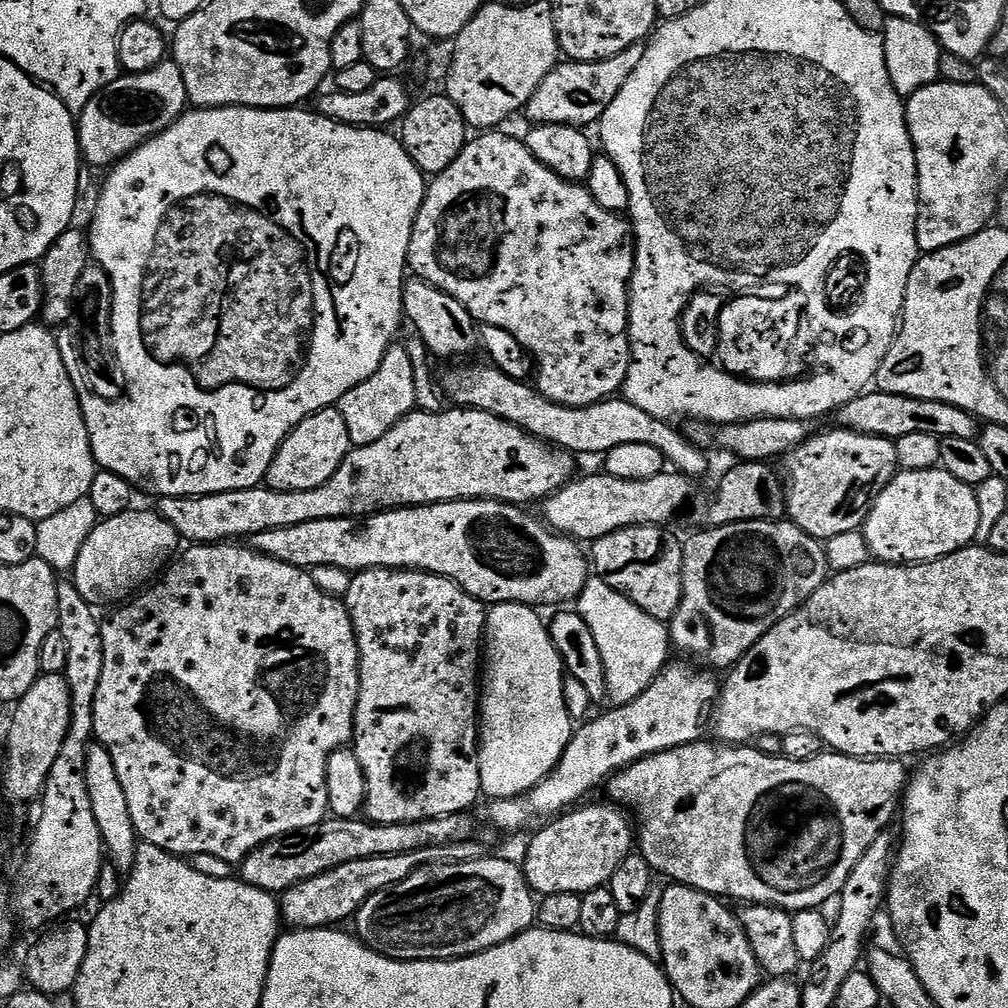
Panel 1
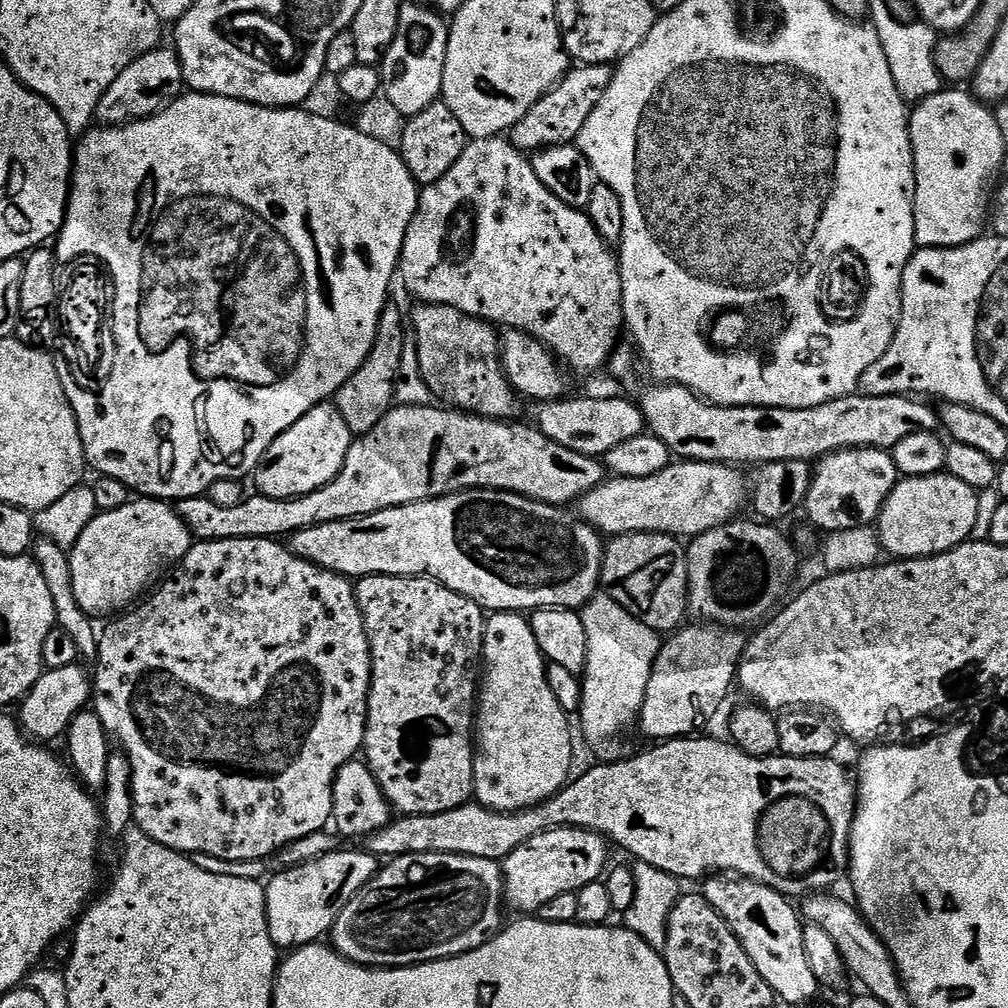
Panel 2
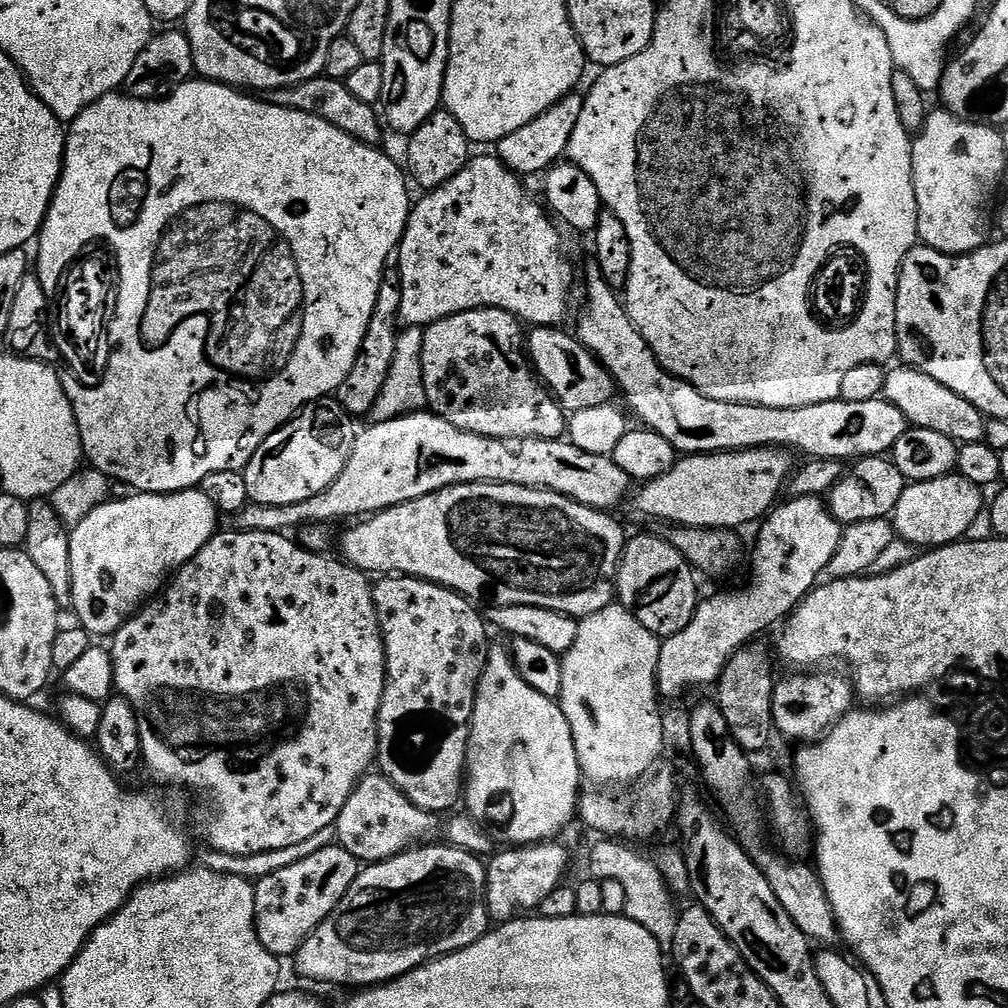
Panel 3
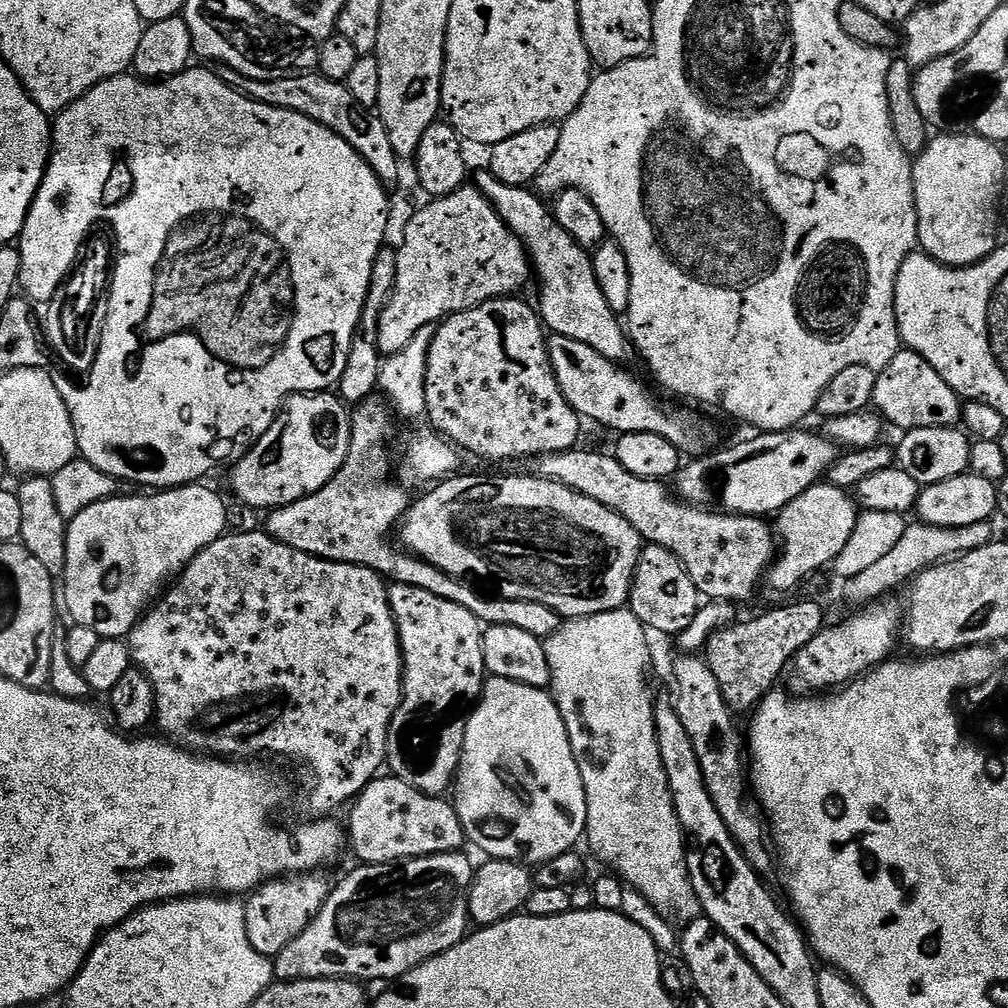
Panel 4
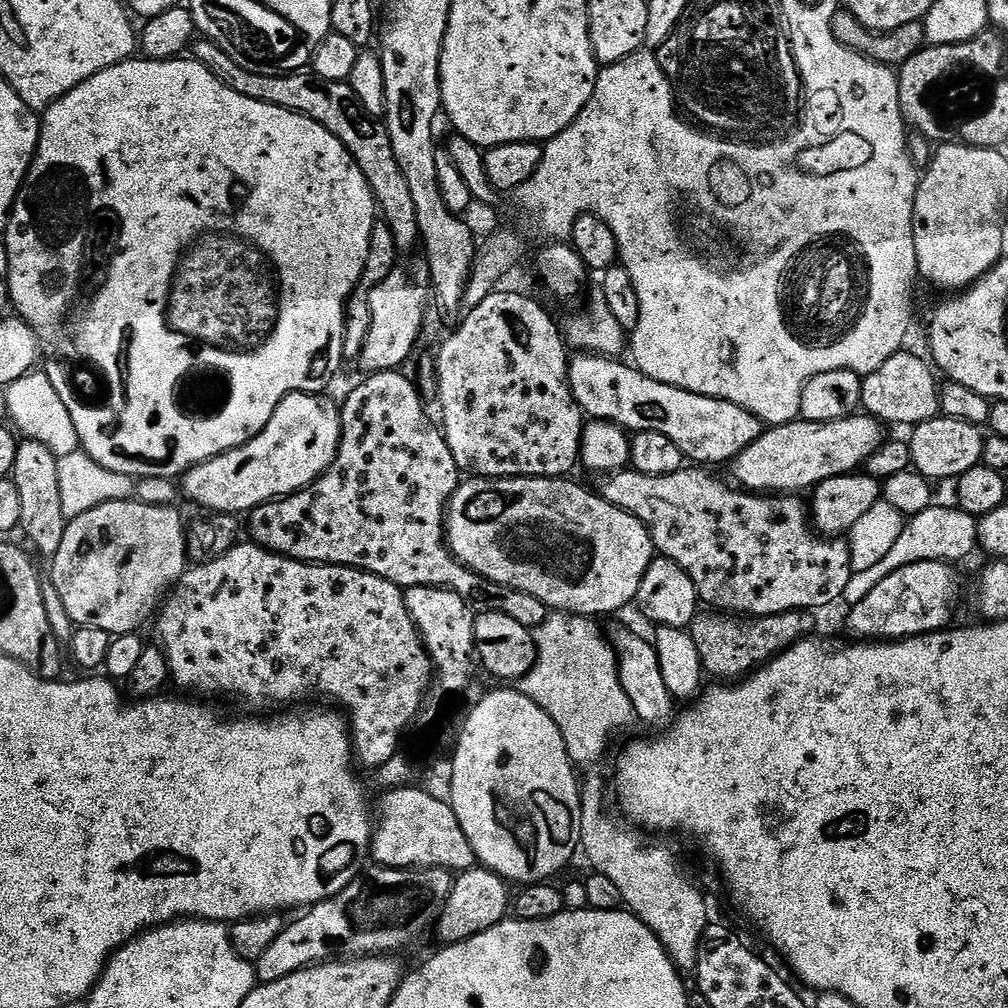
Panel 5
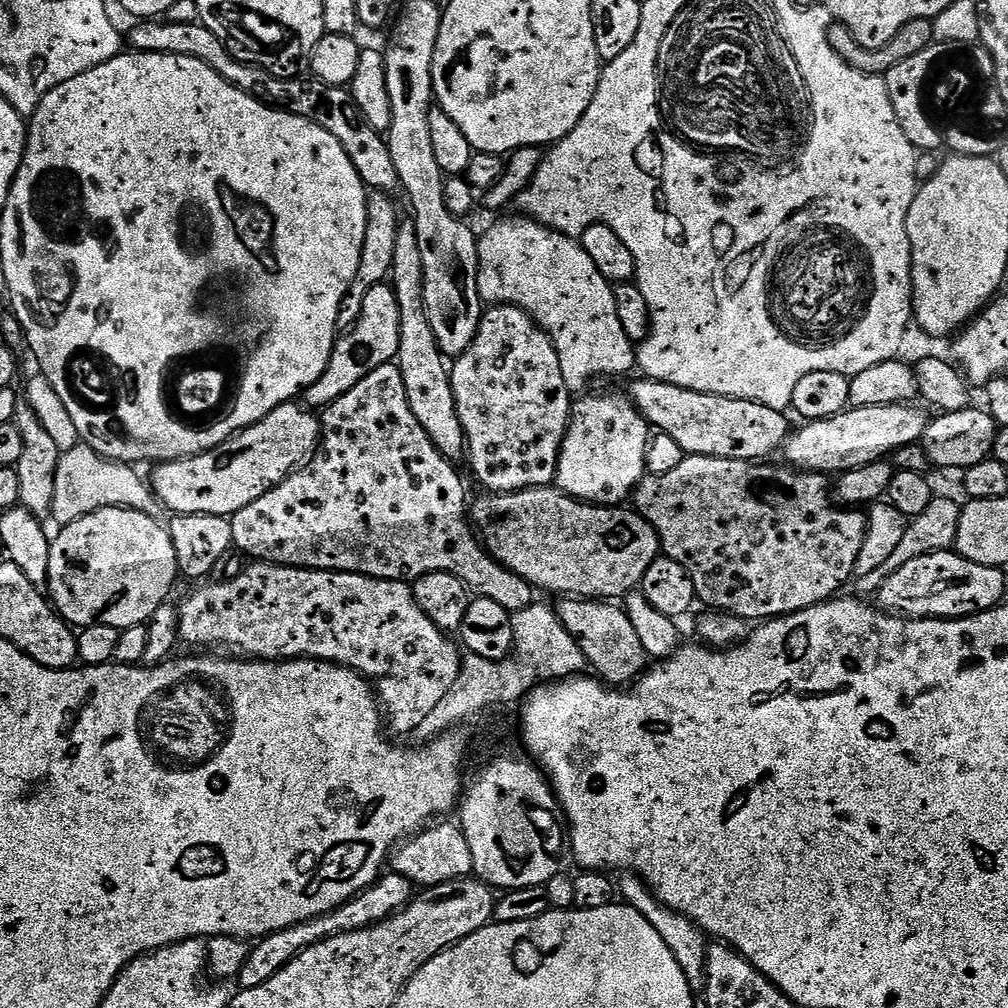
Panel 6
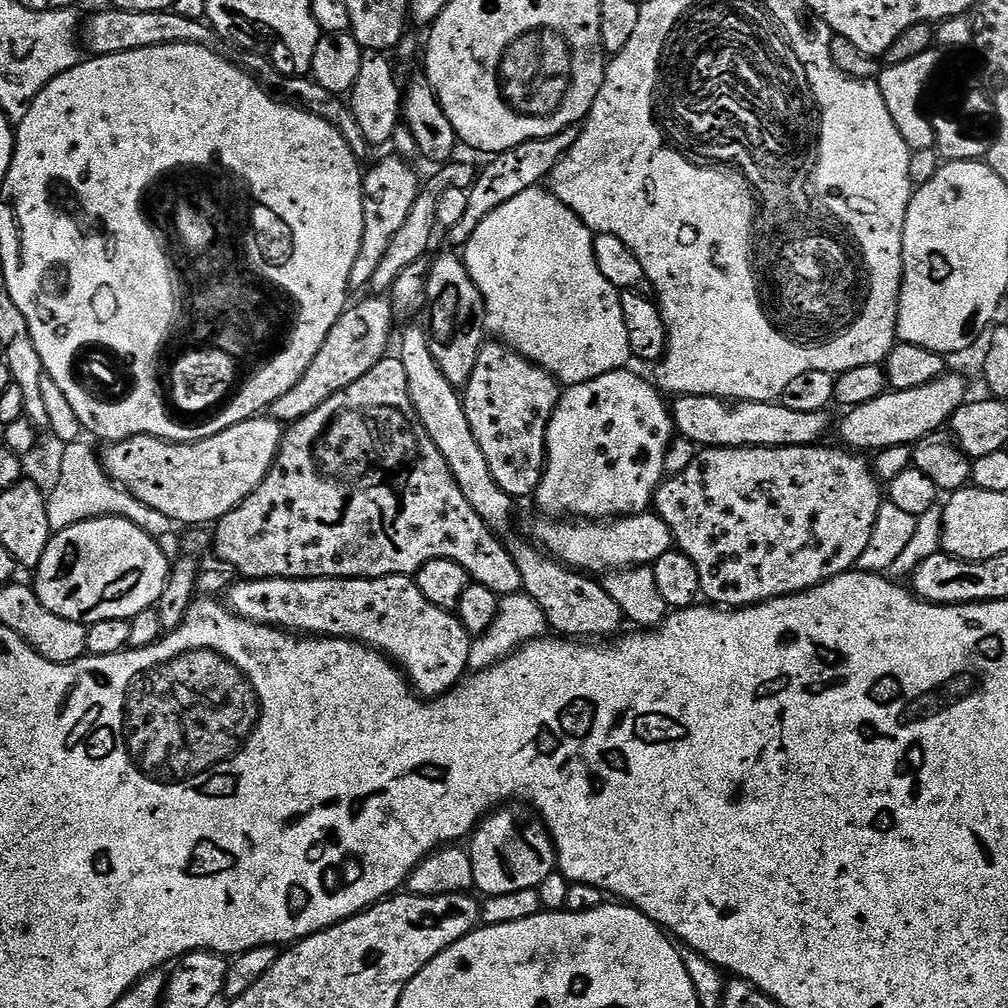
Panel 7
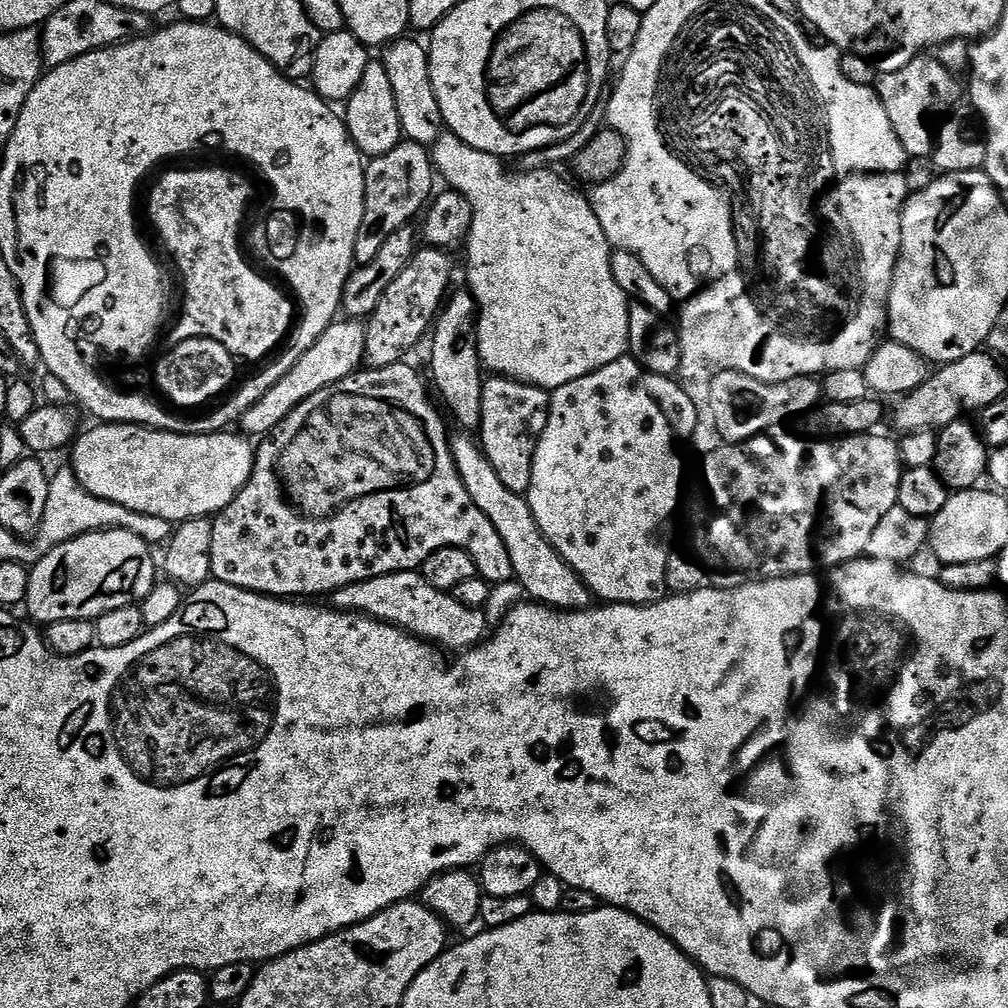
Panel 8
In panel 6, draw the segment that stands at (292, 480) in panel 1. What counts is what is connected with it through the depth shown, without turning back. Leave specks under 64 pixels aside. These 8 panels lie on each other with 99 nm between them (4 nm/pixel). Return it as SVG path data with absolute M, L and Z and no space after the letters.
M299 403L279 404L274 411L266 414L266 418L251 424L242 432L237 432L226 443L218 445L210 452L157 463L153 467L156 469L153 470L152 476L150 475L150 487L169 513L231 518L235 512L250 506L250 502L262 498L262 494L281 484L290 473L295 472L299 465L311 457L320 442L320 421L321 417L315 411L305 410Z

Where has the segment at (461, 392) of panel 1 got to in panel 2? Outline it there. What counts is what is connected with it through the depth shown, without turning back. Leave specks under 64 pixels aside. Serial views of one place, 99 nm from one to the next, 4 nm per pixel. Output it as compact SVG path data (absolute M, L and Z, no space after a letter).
M584 396L581 400L550 400L535 405L535 427L539 428L546 438L558 442L558 446L566 446L566 450L574 450L578 454L602 458L614 446L627 442L629 438L645 435L646 425L640 412L639 403L628 400L595 400L592 396Z

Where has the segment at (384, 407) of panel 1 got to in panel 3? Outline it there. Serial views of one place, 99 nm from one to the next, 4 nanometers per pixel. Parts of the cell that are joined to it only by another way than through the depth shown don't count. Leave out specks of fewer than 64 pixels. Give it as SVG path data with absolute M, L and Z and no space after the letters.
M392 266L387 269L380 283L378 290L378 302L374 302L374 314L370 318L370 326L366 330L366 338L362 338L362 346L350 374L342 382L342 386L336 389L334 399L347 410L348 415L353 418L367 417L369 410L378 399L378 394L382 393L382 388L386 383L386 376L390 373L391 362L394 359L396 337L402 328L400 318L400 307L402 306L402 282L400 281L399 267Z

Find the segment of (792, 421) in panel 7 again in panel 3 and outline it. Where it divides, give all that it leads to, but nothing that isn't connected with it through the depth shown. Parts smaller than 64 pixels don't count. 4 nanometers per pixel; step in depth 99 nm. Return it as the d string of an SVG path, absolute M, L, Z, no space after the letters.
M536 326L527 333L526 351L541 384L556 397L568 414L609 403L612 395L615 397L618 392L612 375L571 331L564 330L560 326Z

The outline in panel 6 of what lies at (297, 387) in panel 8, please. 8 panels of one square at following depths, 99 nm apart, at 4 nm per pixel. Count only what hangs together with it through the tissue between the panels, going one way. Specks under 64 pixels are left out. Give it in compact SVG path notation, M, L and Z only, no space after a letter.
M388 282L376 284L370 290L370 294L366 294L362 314L356 325L337 339L330 354L330 366L326 374L322 374L318 382L314 382L302 393L303 403L309 409L323 410L338 398L342 398L342 394L356 392L363 385L366 374L374 374L378 366L386 366L395 361L399 341L400 310L395 287Z

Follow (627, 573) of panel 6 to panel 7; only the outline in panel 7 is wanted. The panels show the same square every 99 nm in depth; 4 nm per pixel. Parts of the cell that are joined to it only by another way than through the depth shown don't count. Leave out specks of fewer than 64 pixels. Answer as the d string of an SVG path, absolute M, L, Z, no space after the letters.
M655 512L607 521L561 522L556 518L540 518L530 536L552 559L588 574L607 574L621 568L650 566L675 547L673 532Z

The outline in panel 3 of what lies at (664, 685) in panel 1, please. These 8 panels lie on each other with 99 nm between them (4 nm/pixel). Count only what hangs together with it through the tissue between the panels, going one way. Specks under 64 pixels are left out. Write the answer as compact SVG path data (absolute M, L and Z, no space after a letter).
M794 496L777 503L759 528L752 585L741 592L720 592L709 600L701 599L686 630L678 630L661 643L656 675L661 697L676 696L683 688L715 685L736 651L763 637L767 628L775 629L821 583L844 533L832 509L818 496Z

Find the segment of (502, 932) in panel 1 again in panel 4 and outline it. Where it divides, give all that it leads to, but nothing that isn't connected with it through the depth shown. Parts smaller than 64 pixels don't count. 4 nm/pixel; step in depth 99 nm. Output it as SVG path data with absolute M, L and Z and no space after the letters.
M463 851L447 852L433 856L419 856L409 860L397 860L395 864L360 864L356 866L356 869L341 884L337 883L333 887L332 893L329 894L322 906L322 910L318 910L314 922L310 922L310 926L306 926L306 930L302 930L302 934L298 934L298 938L294 938L294 942L290 942L290 946L286 946L286 950L282 950L274 957L275 979L280 982L285 980L318 980L321 978L343 978L357 982L369 982L368 980L392 980L388 982L396 982L401 976L406 975L411 968L416 968L419 964L427 962L432 956L437 956L454 946L458 946L470 932L468 899L470 898L474 875L474 864L471 864L464 855Z

